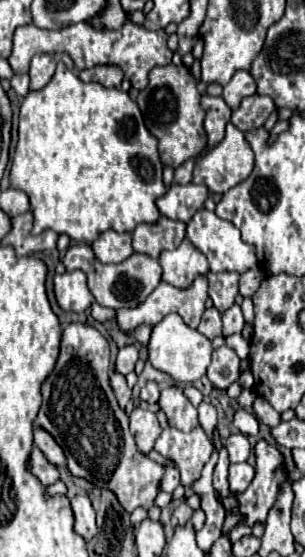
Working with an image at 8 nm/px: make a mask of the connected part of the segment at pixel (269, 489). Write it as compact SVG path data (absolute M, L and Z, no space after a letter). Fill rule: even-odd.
M266 440L258 442L258 474L254 482L248 486L246 492L234 494L240 500L240 512L232 514L226 512L226 522L224 522L224 534L228 534L236 522L240 520L242 514L246 514L248 526L254 522L262 522L268 516L268 510L276 502L278 496L278 486L286 480L286 470L282 470L282 454L272 448Z

